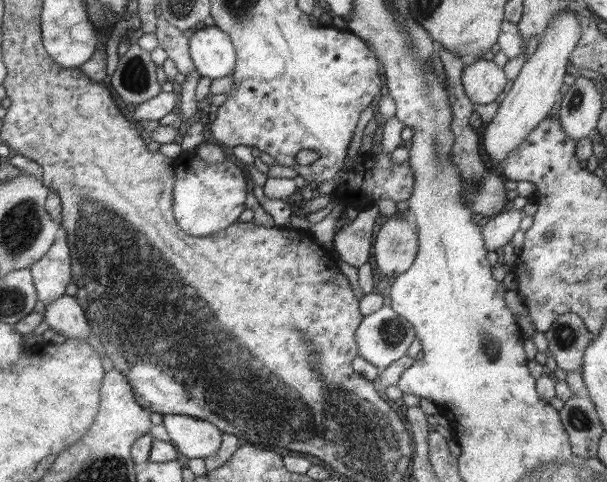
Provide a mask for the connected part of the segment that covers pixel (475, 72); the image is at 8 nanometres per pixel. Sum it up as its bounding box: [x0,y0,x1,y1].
[465,58,508,104]

